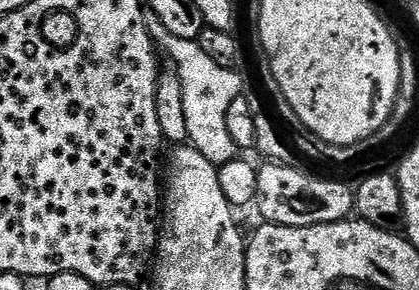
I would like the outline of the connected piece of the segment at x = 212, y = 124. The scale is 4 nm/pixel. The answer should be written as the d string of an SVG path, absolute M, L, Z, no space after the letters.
M160 27L152 30L154 42L169 52L168 60L177 66L179 79L183 83L183 111L187 111L188 144L198 149L211 164L218 167L225 165L238 156L237 145L227 131L227 107L242 96L241 77L238 70L219 67L203 51L198 40L179 39Z

